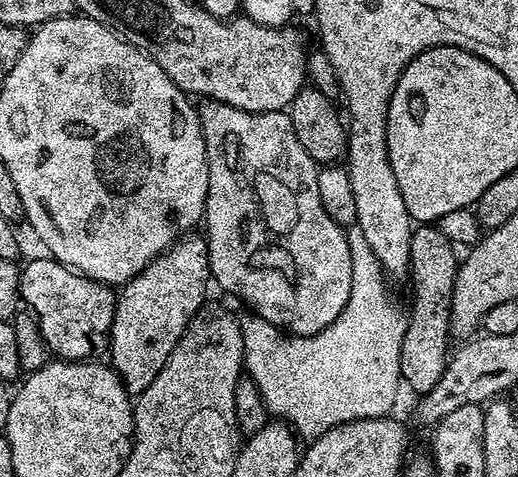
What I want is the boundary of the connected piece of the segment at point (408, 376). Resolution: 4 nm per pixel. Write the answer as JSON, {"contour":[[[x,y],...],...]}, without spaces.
{"contour":[[[420,224],[412,230],[409,279],[413,281],[413,303],[409,310],[405,337],[402,338],[400,378],[422,395],[431,392],[444,373],[449,360],[447,345],[451,341],[451,301],[459,257],[438,226]]]}

